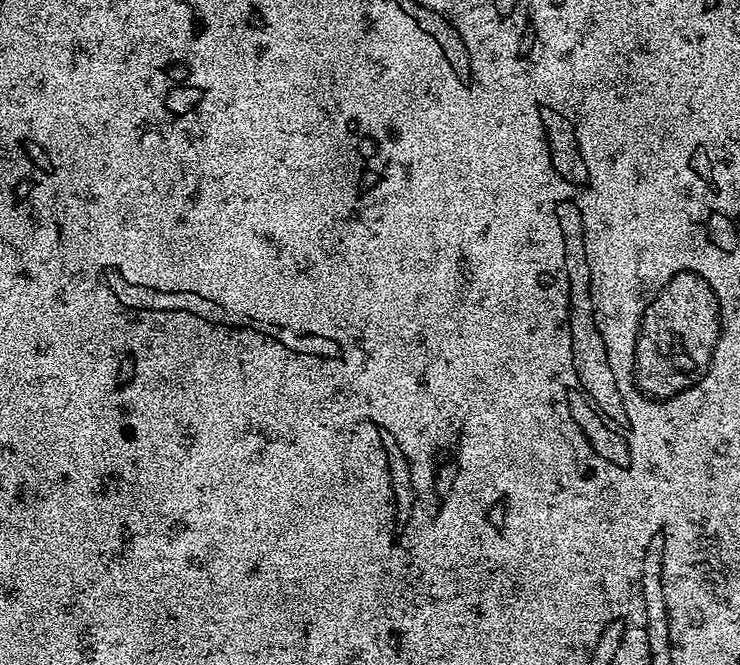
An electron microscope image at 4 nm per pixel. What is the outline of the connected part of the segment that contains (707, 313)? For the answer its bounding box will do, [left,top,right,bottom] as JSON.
[636,272,720,398]

